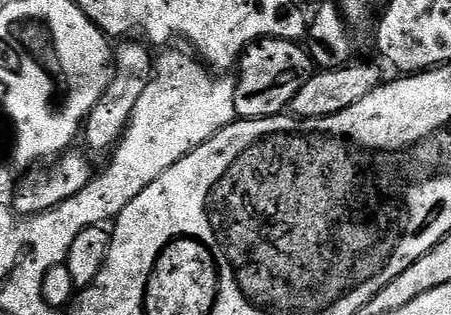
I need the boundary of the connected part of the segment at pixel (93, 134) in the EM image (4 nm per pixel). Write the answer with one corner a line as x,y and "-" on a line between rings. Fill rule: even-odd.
126,39
119,44
123,44
119,49
117,46
112,57
112,72
106,93
100,95
96,107
92,107
92,111
86,116
84,141
86,137
87,147
85,146
85,148
91,154
102,153
105,149
106,152
113,150
114,146
122,140
126,126
130,124
132,111
136,107
136,99
140,99
140,95
150,78
152,53
149,53
149,51
151,52
151,50
141,40
138,40
139,42
134,40
138,39

